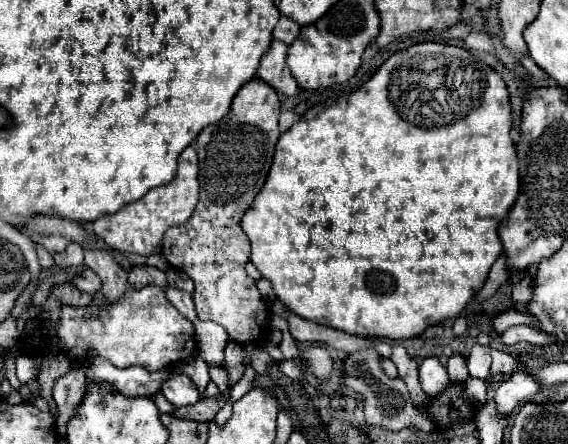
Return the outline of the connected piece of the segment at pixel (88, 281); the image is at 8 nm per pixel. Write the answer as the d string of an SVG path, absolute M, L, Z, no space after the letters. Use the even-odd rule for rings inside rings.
M85 269L79 277L75 277L71 281L79 291L85 291L89 295L95 295L99 289L101 289L101 279L91 271L91 269Z

